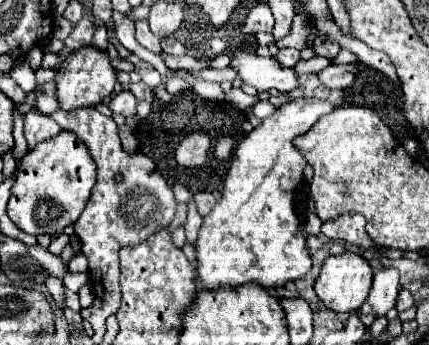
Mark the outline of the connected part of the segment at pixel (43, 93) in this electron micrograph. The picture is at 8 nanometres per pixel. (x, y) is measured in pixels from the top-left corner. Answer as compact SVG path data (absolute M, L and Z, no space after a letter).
M47 82L37 88L37 108L45 114L53 114L59 110L59 102L55 96L55 82Z

